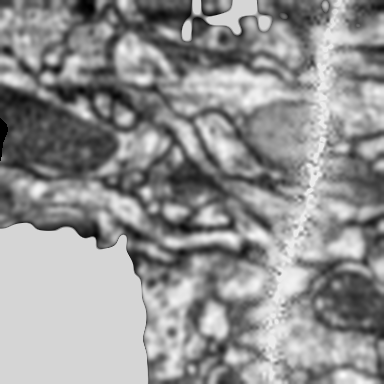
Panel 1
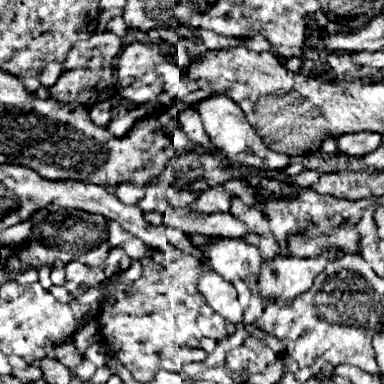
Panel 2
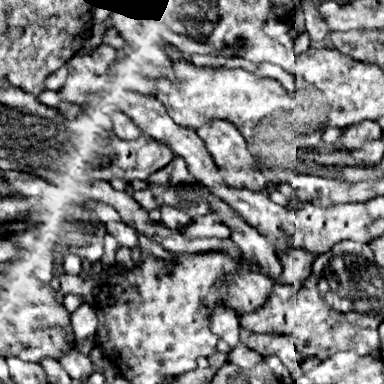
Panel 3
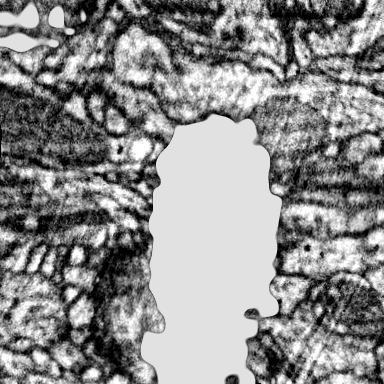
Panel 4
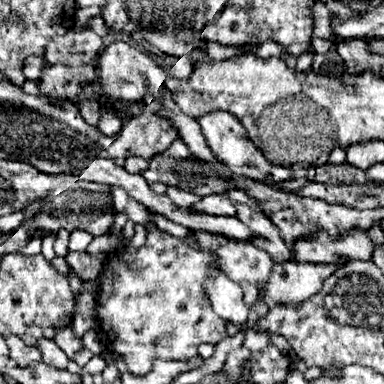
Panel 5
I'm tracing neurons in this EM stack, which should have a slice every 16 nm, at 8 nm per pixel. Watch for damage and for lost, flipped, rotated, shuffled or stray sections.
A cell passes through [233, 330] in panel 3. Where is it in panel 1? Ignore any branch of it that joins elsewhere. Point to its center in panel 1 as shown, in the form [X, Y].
[212, 321]

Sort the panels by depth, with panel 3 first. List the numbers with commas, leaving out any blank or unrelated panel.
3, 4, 1, 5, 2

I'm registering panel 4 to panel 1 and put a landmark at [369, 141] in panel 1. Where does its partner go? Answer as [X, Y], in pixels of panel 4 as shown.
[353, 141]

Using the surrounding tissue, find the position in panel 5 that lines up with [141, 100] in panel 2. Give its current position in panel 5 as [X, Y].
[128, 101]

